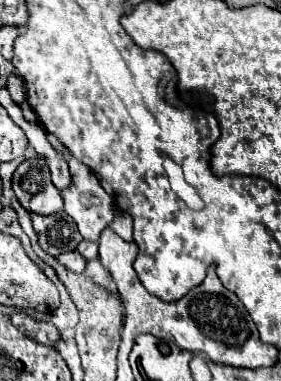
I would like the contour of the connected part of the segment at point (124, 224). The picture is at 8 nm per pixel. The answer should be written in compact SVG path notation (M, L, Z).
M115 213L115 219L113 219L113 231L117 231L117 235L125 241L133 241L131 239L131 217L127 217L125 213Z

